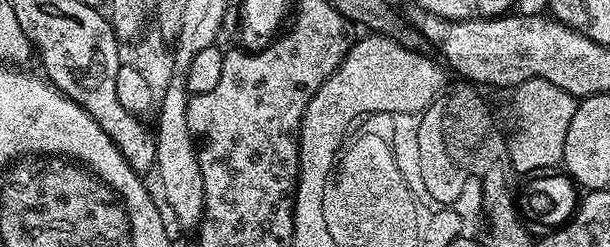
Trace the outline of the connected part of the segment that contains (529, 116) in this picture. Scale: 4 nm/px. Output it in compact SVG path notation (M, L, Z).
M528 78L515 87L514 132L509 133L509 156L517 173L531 174L535 170L557 167L564 158L566 133L574 118L577 99L565 89L541 78Z

